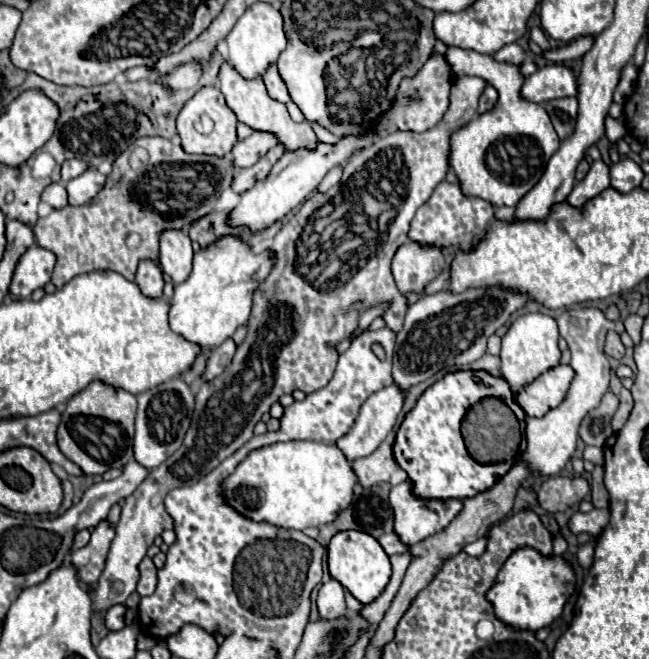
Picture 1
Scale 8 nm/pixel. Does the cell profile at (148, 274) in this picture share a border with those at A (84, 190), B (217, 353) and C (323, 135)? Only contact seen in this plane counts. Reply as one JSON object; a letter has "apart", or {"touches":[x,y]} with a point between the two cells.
{"A":"apart","B":"apart","C":"apart"}

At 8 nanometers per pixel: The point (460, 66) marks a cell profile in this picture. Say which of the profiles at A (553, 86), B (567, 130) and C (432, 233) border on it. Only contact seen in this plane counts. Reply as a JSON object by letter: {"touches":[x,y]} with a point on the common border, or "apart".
{"A":{"touches":[528,98]},"B":{"touches":[551,122]},"C":{"touches":[474,196]}}

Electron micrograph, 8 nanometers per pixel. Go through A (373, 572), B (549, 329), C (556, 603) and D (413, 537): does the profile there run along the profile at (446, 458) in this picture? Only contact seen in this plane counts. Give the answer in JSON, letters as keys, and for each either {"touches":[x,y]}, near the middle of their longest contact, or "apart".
{"A":"apart","B":{"touches":[508,384]},"C":"apart","D":{"touches":[428,498]}}

